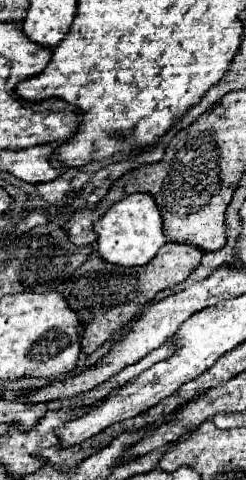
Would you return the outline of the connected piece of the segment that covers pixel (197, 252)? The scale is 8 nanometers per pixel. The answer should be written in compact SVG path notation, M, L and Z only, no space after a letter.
M167 242L157 252L157 256L149 264L145 264L145 268L121 268L117 264L105 264L105 260L93 254L73 272L63 292L63 296L69 300L69 306L79 314L85 326L81 342L83 352L95 352L135 318L135 314L141 310L139 306L151 302L157 292L183 282L199 266L203 254L205 252L201 252L201 248L193 248L191 244Z

